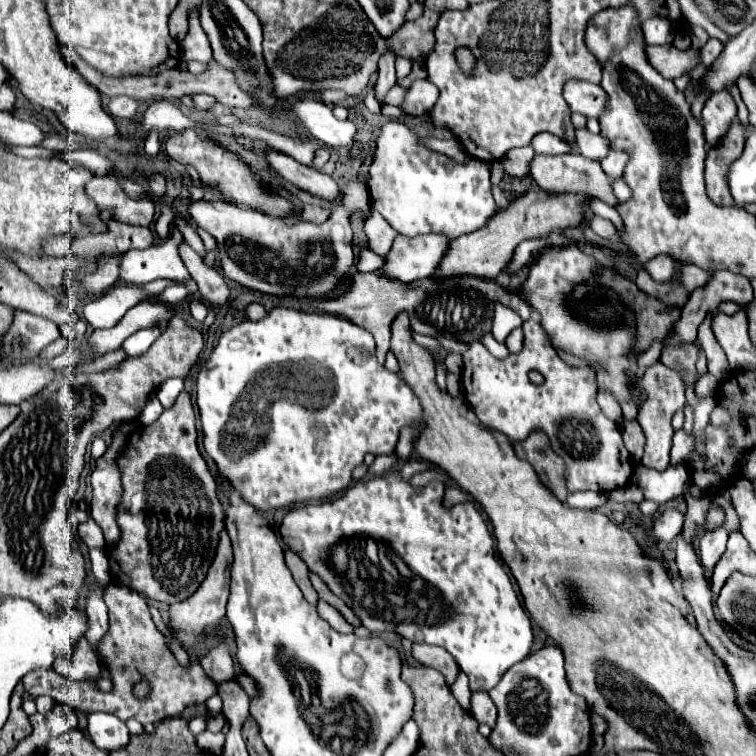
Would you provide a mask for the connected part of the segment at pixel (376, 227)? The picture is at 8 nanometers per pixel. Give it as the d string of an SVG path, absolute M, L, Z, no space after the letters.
M372 210L372 216L364 224L364 232L368 238L368 242L366 242L368 250L372 250L374 254L380 254L380 256L384 256L390 250L390 246L396 238L396 232L376 210Z

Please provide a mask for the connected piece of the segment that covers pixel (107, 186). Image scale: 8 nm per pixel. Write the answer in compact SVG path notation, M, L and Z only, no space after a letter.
M94 176L86 182L86 194L98 206L98 210L110 210L112 218L132 226L150 226L154 220L156 204L152 200L130 200L116 176Z

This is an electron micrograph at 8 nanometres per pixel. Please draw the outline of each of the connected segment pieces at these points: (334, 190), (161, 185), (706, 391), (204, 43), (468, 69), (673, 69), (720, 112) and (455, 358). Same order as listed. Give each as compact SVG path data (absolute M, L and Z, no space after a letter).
M266 150L264 156L266 156L266 160L274 172L278 172L284 180L292 182L300 190L306 190L306 192L310 192L322 200L328 200L328 202L334 202L336 194L340 192L336 182L330 176L320 174L318 170L300 164L286 154L280 154L276 150Z
M158 174L148 176L148 178L146 178L146 184L148 184L150 192L152 192L152 194L156 194L156 196L160 196L160 194L166 190L166 182L164 182L164 178L162 178L162 176L158 176Z
M706 372L696 382L696 394L698 396L712 396L716 392L716 386L718 386L718 380L710 372Z
M192 10L189 14L190 20L190 32L188 36L180 42L180 58L184 62L198 61L203 63L209 63L212 57L212 50L210 42L202 26L196 22L196 18L199 18L200 14L196 10Z
M460 48L460 50L456 52L456 59L459 66L462 68L462 70L464 70L465 74L472 73L476 59L472 55L472 52L470 52L470 50L466 50L466 48Z
M672 44L666 46L646 46L646 58L648 62L662 72L666 78L676 78L678 74L692 72L692 68L700 62L698 50L678 50Z
M728 90L714 92L702 110L702 124L706 132L706 142L716 148L718 140L724 138L724 134L730 128L732 118L736 116L736 104Z
M448 354L444 364L446 364L446 370L452 372L452 374L460 374L462 372L462 356L460 354Z

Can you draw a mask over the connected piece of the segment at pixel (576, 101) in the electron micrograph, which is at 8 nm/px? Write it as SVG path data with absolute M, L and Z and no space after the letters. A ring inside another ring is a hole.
M570 80L564 84L564 100L572 112L580 112L586 118L598 118L604 112L606 94L598 84Z

